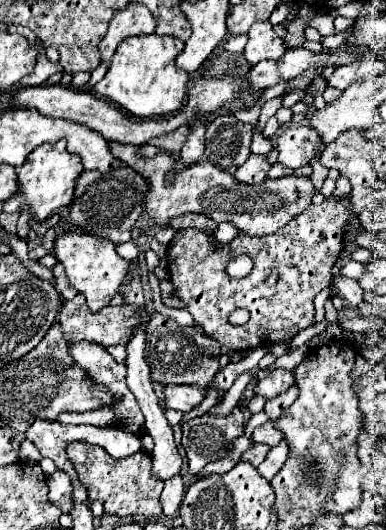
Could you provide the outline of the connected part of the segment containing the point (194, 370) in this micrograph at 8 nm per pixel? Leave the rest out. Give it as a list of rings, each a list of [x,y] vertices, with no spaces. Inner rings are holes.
[[[151,315],[147,321],[147,365],[153,381],[163,385],[177,383],[207,387],[219,369],[219,357],[219,343],[207,337],[199,327],[181,327],[165,315]]]

